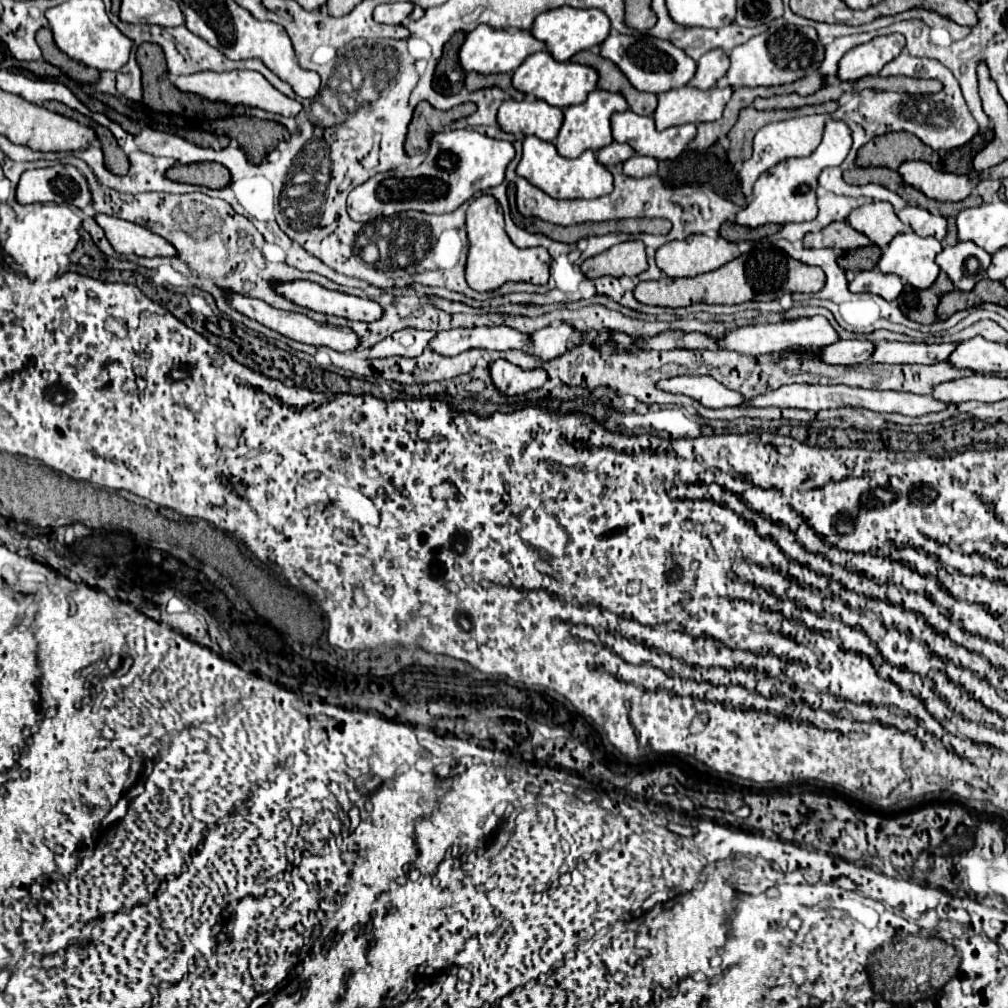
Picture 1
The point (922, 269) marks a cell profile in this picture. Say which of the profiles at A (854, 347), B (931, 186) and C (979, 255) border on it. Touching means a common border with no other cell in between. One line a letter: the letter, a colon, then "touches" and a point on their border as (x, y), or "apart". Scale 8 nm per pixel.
A: apart
B: apart
C: touches (935, 258)

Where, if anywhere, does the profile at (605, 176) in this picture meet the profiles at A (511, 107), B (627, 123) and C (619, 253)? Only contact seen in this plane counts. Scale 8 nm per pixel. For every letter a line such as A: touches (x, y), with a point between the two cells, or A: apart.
A: touches (539, 138)
B: apart
C: apart

